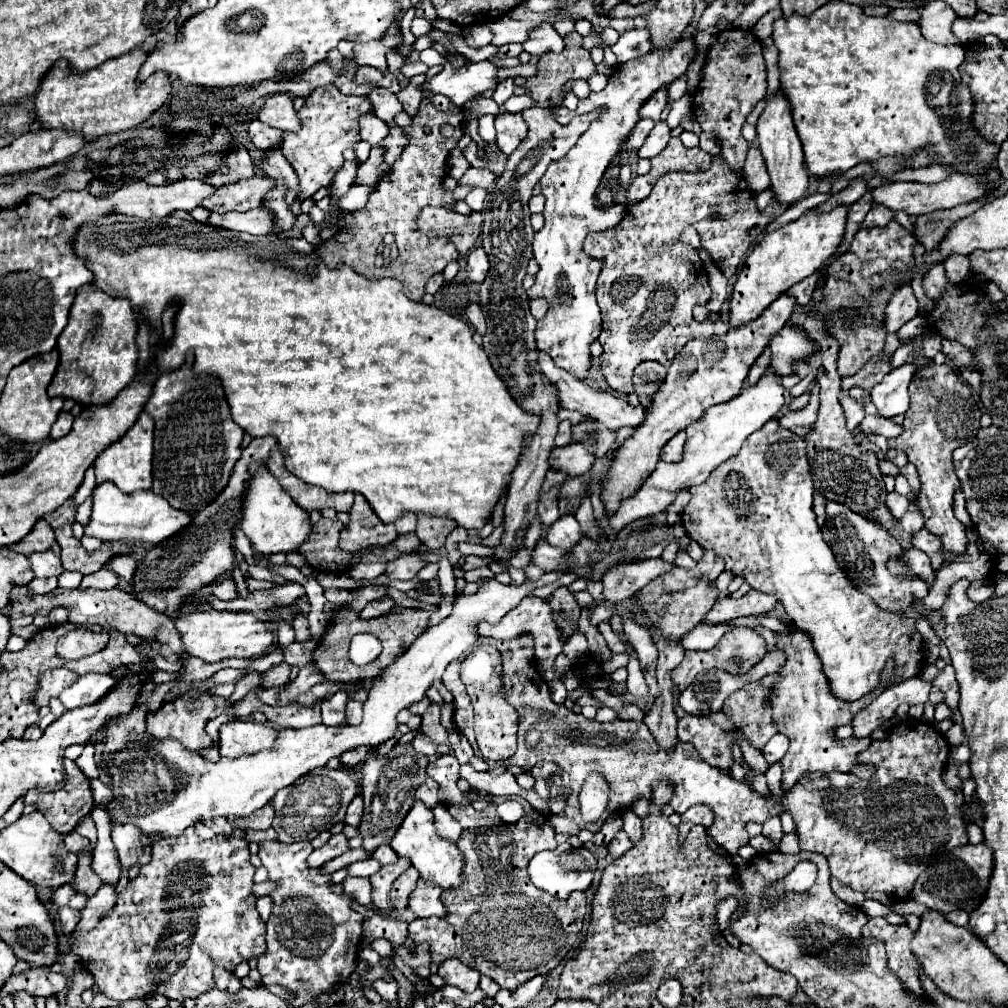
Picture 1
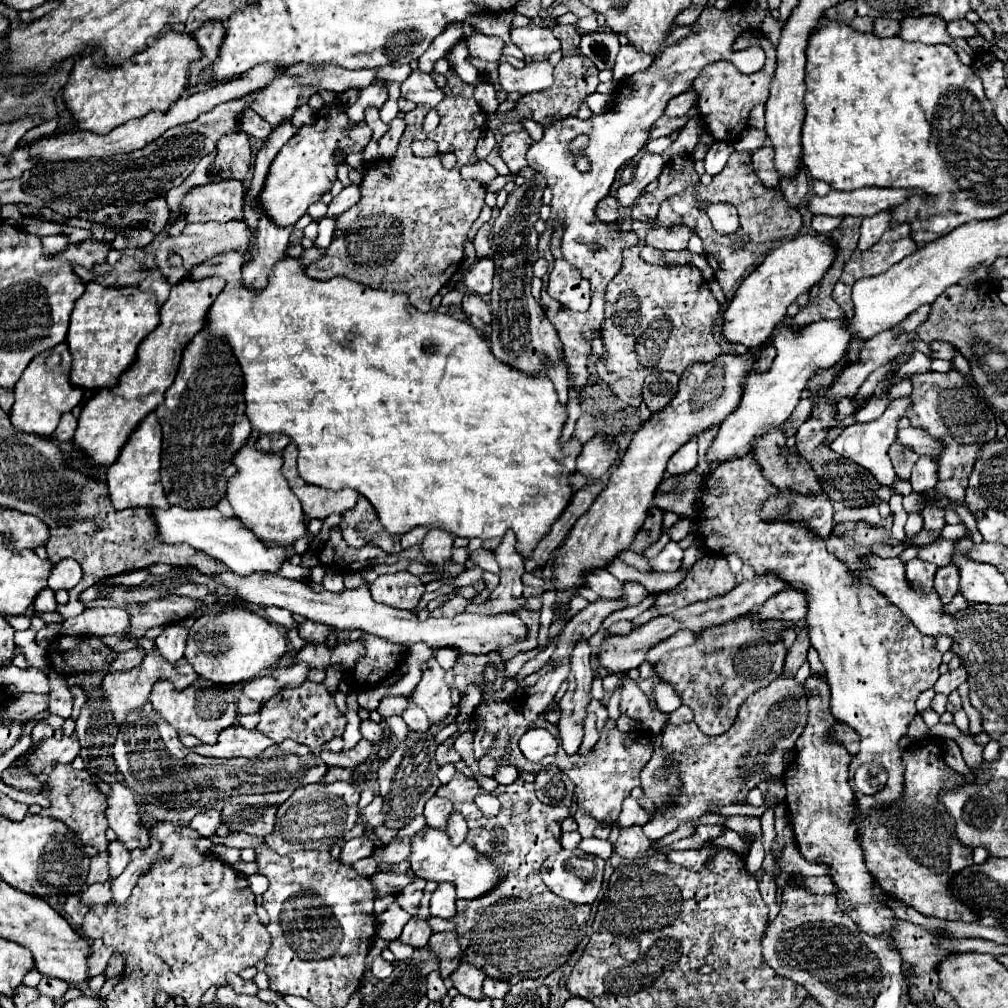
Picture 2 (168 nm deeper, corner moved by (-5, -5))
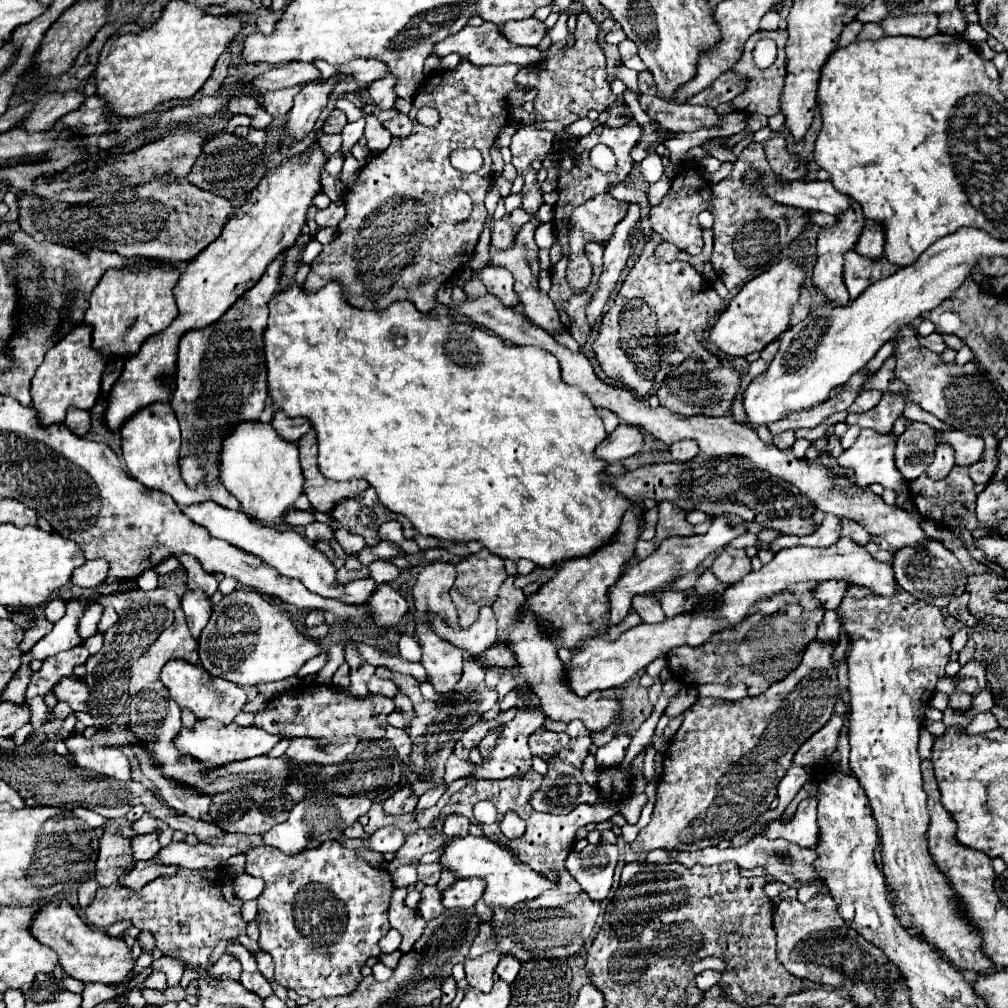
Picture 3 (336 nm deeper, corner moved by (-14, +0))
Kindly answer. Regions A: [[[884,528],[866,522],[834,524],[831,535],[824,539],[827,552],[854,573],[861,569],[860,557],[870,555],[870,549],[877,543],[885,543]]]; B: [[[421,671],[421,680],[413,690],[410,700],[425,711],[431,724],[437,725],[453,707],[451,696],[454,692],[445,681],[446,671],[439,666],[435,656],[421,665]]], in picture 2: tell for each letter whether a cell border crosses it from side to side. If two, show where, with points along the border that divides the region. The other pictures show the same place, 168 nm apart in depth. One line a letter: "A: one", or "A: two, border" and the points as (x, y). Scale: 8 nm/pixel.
A: one
B: one

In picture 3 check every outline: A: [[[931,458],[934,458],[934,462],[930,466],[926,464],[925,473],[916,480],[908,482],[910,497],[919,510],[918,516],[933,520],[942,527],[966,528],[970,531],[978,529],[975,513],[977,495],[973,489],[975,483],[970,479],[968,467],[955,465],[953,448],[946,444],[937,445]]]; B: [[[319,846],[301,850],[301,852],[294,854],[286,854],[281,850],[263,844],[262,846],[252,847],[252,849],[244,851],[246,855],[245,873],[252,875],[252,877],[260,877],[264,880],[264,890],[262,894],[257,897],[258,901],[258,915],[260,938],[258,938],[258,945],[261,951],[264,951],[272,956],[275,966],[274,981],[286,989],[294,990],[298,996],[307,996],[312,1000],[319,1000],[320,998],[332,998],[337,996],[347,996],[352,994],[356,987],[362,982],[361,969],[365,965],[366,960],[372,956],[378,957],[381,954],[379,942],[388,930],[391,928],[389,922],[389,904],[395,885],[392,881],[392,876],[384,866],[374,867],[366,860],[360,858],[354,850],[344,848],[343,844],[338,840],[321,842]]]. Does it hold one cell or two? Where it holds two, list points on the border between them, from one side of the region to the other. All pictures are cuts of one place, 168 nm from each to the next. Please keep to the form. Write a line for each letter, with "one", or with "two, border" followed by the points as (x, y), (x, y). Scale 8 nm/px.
A: two, border (955, 466), (944, 478), (939, 480), (932, 480), (925, 472)
B: one

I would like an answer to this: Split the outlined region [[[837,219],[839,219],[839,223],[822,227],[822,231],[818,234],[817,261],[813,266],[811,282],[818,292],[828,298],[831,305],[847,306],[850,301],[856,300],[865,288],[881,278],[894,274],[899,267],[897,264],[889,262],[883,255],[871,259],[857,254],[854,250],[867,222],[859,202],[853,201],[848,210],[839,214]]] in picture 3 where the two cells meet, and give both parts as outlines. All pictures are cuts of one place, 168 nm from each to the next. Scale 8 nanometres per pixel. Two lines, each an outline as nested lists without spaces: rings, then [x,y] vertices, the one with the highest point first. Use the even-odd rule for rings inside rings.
[[[853,201],[848,210],[845,210],[843,214],[839,214],[837,219],[839,219],[839,223],[822,227],[822,231],[818,234],[817,261],[815,266],[813,266],[811,282],[818,292],[828,298],[831,305],[847,306],[851,300],[843,279],[844,254],[854,250],[862,231],[864,231],[867,218],[864,216],[859,202]]]
[[[855,250],[844,254],[844,259],[843,279],[851,301],[856,300],[873,282],[894,274],[899,268],[883,255],[871,259],[857,254]]]

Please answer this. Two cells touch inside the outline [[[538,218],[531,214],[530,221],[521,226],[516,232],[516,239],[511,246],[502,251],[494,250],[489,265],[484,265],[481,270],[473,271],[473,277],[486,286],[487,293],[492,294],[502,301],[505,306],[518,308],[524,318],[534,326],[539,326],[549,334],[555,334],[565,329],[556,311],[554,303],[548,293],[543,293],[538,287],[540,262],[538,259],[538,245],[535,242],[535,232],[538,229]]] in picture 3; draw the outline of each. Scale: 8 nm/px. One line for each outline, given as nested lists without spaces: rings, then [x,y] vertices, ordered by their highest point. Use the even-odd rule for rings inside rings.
[[[531,214],[530,221],[521,226],[521,229],[516,232],[516,239],[511,246],[502,251],[494,250],[490,264],[495,266],[503,266],[509,273],[512,273],[514,280],[514,290],[518,296],[518,310],[527,318],[534,326],[539,326],[549,334],[555,334],[560,330],[565,329],[559,318],[559,312],[556,311],[554,303],[549,298],[548,293],[543,293],[538,287],[538,277],[540,273],[540,262],[538,259],[538,245],[535,242],[535,232],[538,229],[538,218],[535,214]]]
[[[484,265],[481,270],[473,271],[473,277],[486,286],[487,293],[502,301],[505,306],[518,308],[519,300],[514,290],[512,273],[503,266]]]

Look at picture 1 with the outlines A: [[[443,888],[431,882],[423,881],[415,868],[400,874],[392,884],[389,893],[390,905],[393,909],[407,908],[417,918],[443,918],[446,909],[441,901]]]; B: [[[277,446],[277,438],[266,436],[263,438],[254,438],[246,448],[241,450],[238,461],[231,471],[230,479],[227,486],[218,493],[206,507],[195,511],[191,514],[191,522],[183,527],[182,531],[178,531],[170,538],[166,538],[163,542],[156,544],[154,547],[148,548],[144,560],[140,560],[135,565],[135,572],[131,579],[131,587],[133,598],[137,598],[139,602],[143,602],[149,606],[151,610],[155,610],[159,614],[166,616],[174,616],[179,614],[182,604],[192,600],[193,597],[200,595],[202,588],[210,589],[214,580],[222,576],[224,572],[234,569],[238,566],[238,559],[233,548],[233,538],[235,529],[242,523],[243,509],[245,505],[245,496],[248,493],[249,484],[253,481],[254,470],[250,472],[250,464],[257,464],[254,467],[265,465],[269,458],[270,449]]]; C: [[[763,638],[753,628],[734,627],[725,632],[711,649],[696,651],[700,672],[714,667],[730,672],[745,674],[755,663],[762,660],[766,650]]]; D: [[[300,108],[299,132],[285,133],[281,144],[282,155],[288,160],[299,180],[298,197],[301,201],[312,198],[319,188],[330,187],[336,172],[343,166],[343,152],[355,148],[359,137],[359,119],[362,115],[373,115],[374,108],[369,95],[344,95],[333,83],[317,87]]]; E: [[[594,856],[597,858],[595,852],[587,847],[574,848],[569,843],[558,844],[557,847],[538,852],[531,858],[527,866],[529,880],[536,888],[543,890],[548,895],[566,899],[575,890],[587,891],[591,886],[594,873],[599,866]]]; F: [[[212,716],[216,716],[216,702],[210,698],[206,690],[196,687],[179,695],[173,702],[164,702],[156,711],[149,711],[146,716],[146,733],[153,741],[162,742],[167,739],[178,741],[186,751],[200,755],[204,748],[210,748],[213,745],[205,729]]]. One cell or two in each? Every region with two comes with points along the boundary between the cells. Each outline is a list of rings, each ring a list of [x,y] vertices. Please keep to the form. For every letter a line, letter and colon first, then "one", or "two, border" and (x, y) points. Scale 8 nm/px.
A: two, border (419, 876), (414, 883), (414, 888), (408, 894), (406, 899), (407, 906)
B: one
C: one
D: one
E: one
F: one

